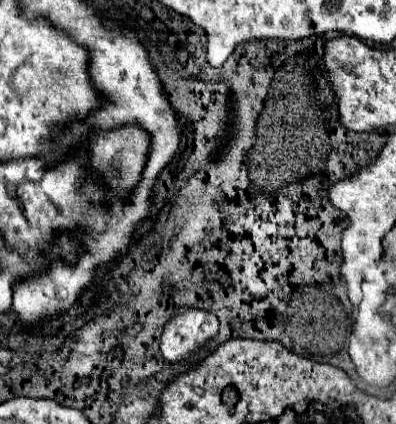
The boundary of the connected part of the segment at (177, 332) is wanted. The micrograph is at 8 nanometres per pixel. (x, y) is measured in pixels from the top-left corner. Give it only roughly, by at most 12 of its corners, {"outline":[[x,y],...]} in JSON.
{"outline":[[180,309],[164,327],[160,351],[170,365],[218,335],[218,317]]}

